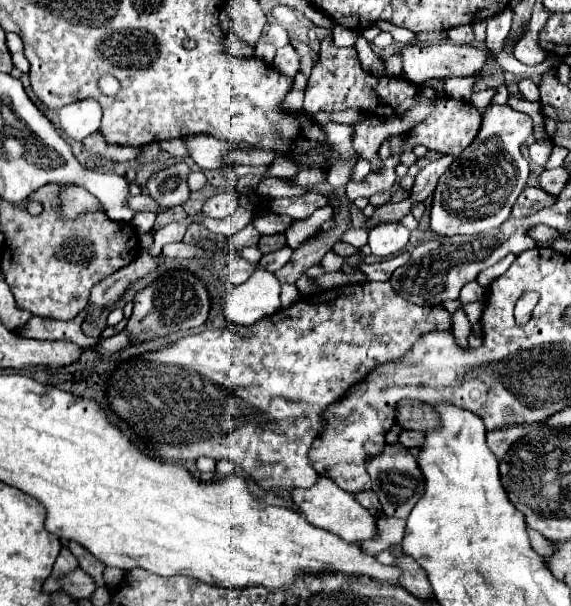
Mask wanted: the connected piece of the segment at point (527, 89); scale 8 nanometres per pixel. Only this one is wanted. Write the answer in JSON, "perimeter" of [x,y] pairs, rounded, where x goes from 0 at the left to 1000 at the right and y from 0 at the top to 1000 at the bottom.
{"perimeter":[[[912,130],[909,134],[909,150],[912,150],[916,163],[923,163],[930,170],[944,167],[944,147],[940,147],[940,140],[930,130]]]}

